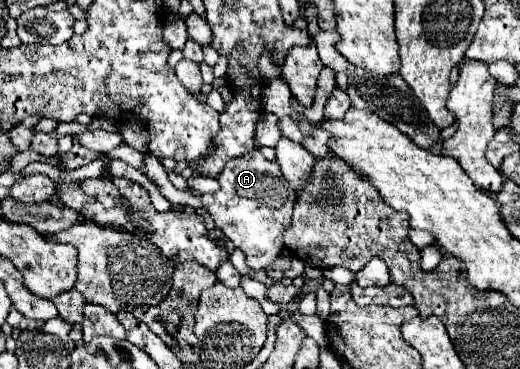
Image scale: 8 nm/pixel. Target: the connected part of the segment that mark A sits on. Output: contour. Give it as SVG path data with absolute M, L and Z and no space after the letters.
M258 149L234 157L226 163L220 179L220 191L206 193L200 197L202 207L212 215L214 223L222 233L244 251L246 261L252 269L264 269L284 249L282 233L290 225L296 191L282 177L278 165L268 161Z

